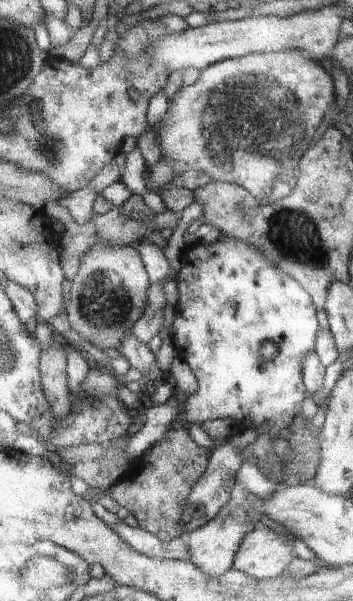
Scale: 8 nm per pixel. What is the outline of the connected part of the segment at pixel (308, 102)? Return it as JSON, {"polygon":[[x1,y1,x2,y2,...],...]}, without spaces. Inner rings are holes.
{"polygon":[[285,50,223,60,202,70,198,81,192,86,183,86,169,102,169,110,162,120,163,129,159,131,165,158,189,164,208,174,214,179,213,183,226,177,229,183,243,185,260,203,265,203,275,191,275,181,295,169,305,156,305,149,312,147,319,125,337,105,336,101,333,76,312,54]]}

